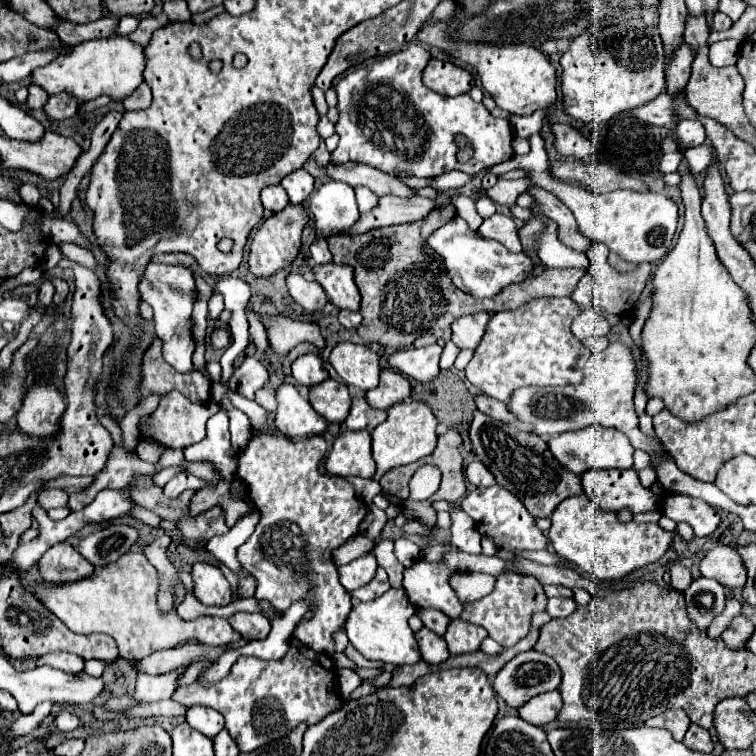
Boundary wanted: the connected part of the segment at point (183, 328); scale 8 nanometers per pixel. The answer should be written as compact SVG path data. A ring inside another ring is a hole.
M148 263L144 267L144 277L138 285L140 295L146 303L154 309L154 323L156 323L156 335L164 341L164 359L178 371L186 373L192 369L192 353L194 353L194 339L188 331L190 327L190 315L194 307L194 295L196 295L196 283L194 275L186 267L178 265L156 265Z

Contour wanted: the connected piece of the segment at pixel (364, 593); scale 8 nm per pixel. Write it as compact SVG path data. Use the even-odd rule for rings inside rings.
M378 567L376 577L374 577L368 585L364 585L364 587L360 587L360 589L352 591L352 597L358 597L360 601L370 601L370 599L380 597L380 595L382 595L382 593L386 593L388 589L390 589L388 575L386 575L386 571L384 571L382 567Z

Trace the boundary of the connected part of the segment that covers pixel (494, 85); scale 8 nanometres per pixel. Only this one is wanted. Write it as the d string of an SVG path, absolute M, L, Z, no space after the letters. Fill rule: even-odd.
M460 45L458 51L454 51L456 57L460 57L464 63L470 63L478 69L484 89L492 95L496 105L500 109L506 109L514 115L532 115L538 109L548 109L556 101L556 75L554 67L548 59L540 53L540 49L530 45Z

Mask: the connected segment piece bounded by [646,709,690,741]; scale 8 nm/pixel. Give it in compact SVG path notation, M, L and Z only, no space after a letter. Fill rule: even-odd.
M666 711L666 713L662 713L662 715L658 715L658 717L652 717L650 721L646 721L648 725L652 725L652 727L664 727L664 729L668 729L670 733L672 733L672 737L676 739L676 741L682 741L682 737L684 737L684 733L688 731L688 725L690 725L690 719L688 719L688 715L684 713L684 711Z

